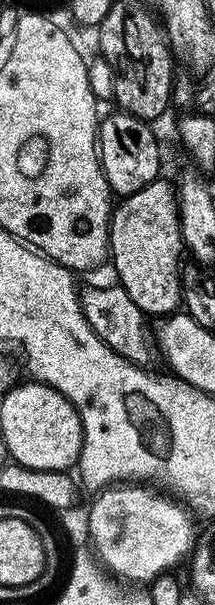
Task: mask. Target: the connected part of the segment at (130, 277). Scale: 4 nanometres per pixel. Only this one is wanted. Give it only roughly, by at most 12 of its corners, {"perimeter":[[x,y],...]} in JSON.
{"perimeter":[[178,191],[127,196],[110,220],[119,286],[149,317],[182,307]]}

